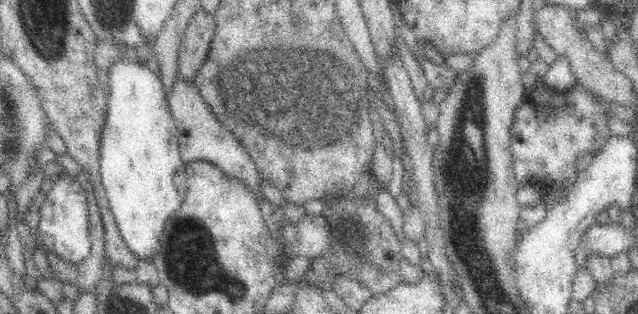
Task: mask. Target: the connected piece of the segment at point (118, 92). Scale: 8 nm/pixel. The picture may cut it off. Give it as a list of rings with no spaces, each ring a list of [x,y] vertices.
[[[116,60],[104,74],[107,101],[99,144],[101,185],[122,239],[140,260],[151,260],[167,220],[180,208],[187,191],[188,177],[177,147],[177,129],[160,74],[152,72],[148,64],[140,60]]]

